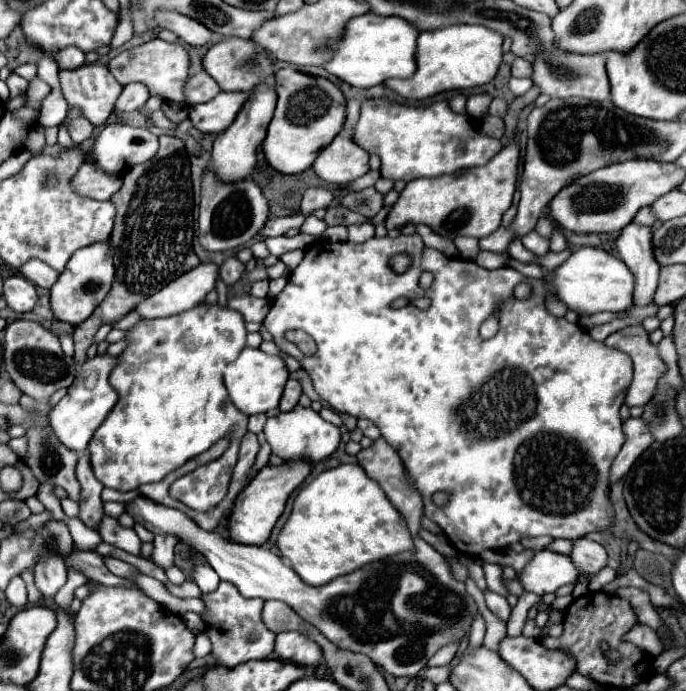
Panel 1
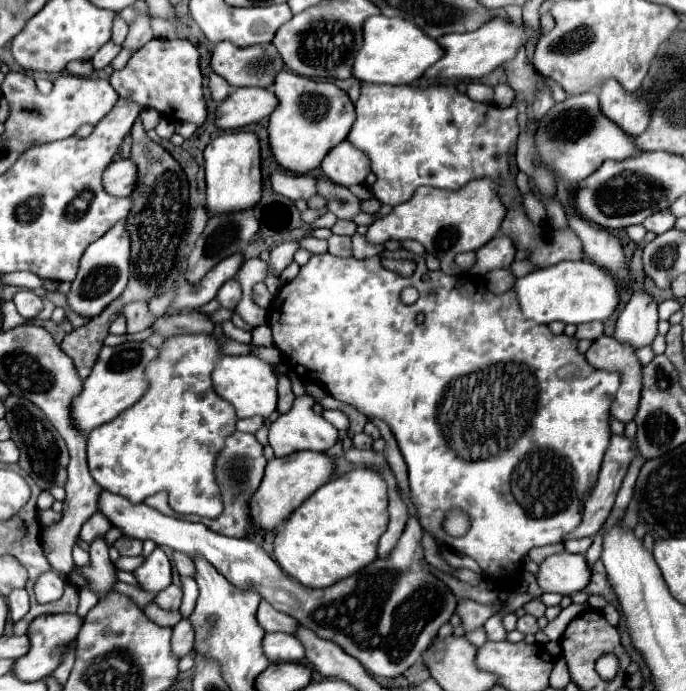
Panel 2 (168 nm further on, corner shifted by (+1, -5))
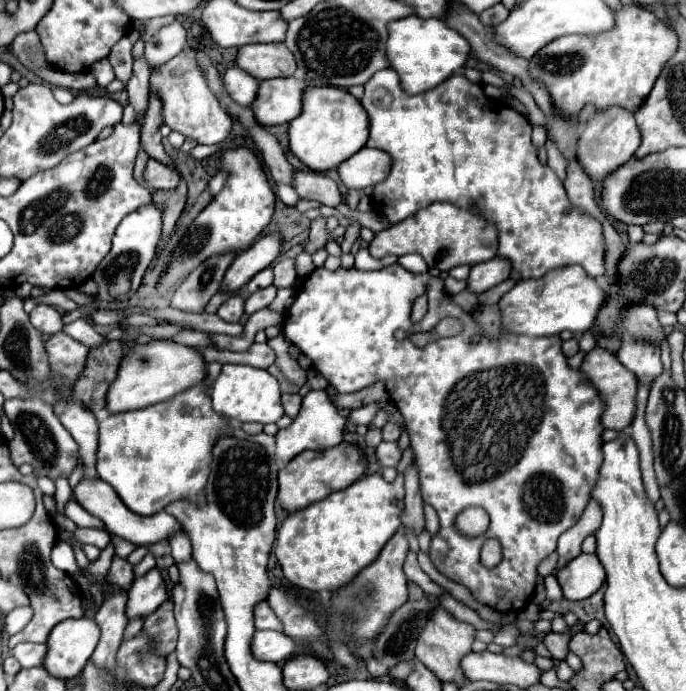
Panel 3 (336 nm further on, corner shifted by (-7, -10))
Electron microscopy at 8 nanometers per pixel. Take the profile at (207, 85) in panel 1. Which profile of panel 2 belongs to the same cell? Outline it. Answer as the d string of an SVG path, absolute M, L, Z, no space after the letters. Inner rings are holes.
M211 74L209 76L209 94L211 94L211 98L215 100L215 102L221 102L221 100L225 100L227 98L227 94L229 94L229 84L223 80L223 78L219 78L217 74Z

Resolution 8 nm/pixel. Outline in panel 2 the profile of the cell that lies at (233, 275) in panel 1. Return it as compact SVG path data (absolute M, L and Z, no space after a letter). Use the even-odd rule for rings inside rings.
M237 278L227 280L227 282L219 288L217 300L221 302L221 306L223 306L223 308L235 310L235 306L237 306L237 304L239 304L239 300L241 300L241 284L237 282Z

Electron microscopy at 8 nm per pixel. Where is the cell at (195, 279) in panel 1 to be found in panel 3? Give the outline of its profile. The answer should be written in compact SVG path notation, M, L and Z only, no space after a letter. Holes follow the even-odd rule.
M277 231L263 235L257 243L253 243L253 247L239 253L223 277L221 291L239 291L259 271L271 267L281 255L281 245L283 245L283 237Z

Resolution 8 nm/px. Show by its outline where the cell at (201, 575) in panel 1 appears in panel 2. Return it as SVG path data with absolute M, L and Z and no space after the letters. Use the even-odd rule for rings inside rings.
M175 552L173 554L173 564L177 568L177 572L181 576L189 576L189 578L195 578L195 564L191 558L185 558L185 554L181 552Z

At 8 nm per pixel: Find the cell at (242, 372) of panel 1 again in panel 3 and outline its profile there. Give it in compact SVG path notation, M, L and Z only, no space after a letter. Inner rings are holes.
M233 363L223 365L211 389L211 399L213 399L213 409L217 409L217 413L241 423L255 421L265 425L265 423L277 423L283 417L281 391L277 379L269 371L251 365L233 365Z

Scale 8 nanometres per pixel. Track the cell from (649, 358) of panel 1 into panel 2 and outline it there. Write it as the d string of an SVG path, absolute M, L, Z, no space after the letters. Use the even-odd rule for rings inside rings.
M599 336L585 356L595 368L621 372L621 386L611 404L611 416L621 422L633 420L641 400L639 394L643 378L643 366L637 360L635 350L621 346L621 342L617 342L613 336Z

